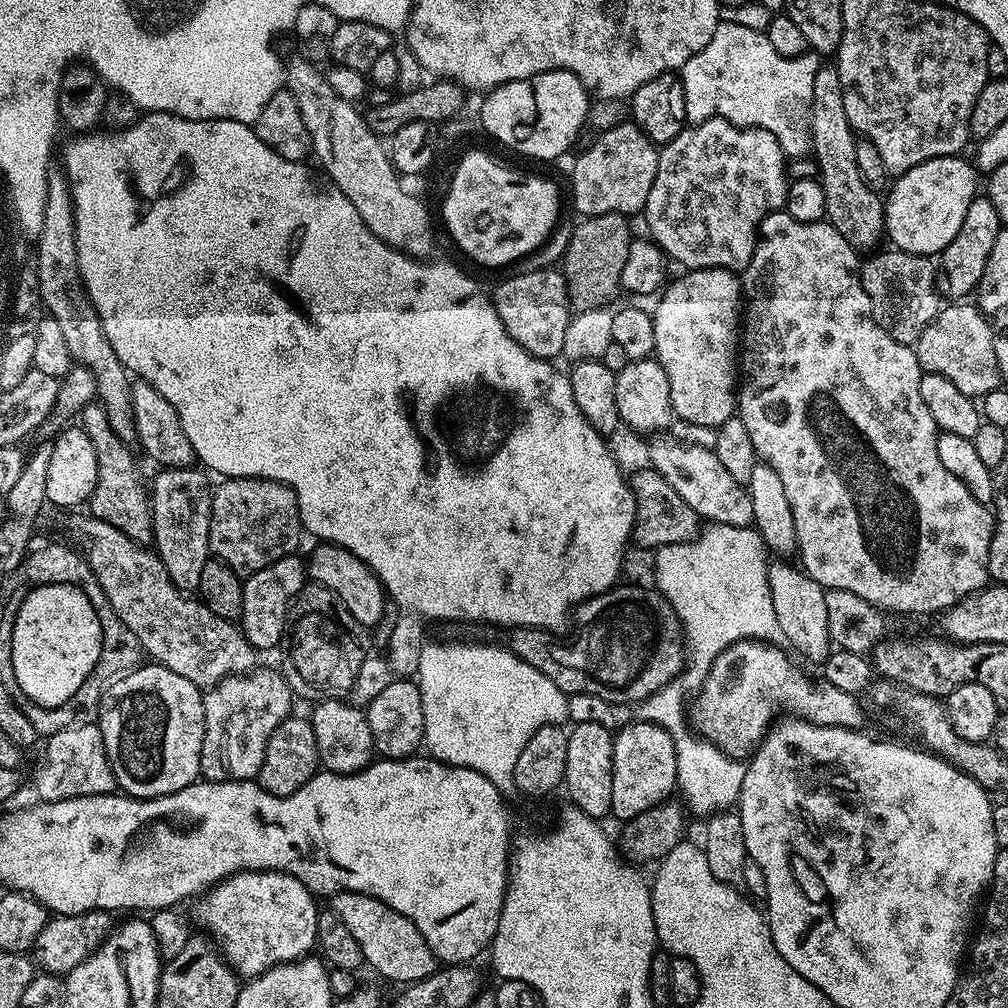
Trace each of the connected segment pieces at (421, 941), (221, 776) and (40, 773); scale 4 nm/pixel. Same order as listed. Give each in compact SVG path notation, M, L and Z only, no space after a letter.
M337 892L331 897L330 911L342 918L346 930L358 938L358 946L362 946L364 964L372 967L380 976L393 980L399 986L407 986L416 983L417 980L425 980L430 974L438 971L436 953L430 950L426 938L398 910L386 906L373 896L367 896L361 892Z
M257 667L247 674L227 676L203 693L204 741L200 751L200 776L205 780L250 780L259 777L266 742L280 723L293 711L294 693L283 675L272 668Z
M99 723L64 729L47 737L43 744L44 753L36 768L36 792L41 801L53 804L79 796L107 796L116 788Z

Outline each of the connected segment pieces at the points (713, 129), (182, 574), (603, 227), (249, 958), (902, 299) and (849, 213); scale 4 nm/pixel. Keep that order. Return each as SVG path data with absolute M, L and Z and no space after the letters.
M715 116L709 120L702 121L701 124L686 126L669 144L663 145L659 149L659 154L658 174L654 174L654 186L650 186L650 198L646 198L646 206L643 211L649 223L649 232L654 243L659 246L661 252L664 253L669 261L677 260L682 266L681 269L684 270L727 268L730 272L739 273L747 268L758 243L760 223L771 212L781 211L784 208L784 199L788 197L790 179L786 167L786 157L784 151L780 148L779 142L774 138L774 134L770 134L761 128L740 128L736 124L731 124Z
M199 467L165 468L157 471L156 481L150 484L150 507L152 509L152 534L154 551L166 566L166 574L185 594L195 593L201 581L202 568L210 559L208 535L210 534L210 514L212 513L213 489L208 488L205 473Z
M619 212L589 216L572 232L564 252L564 281L568 287L568 303L577 313L605 307L615 292L621 291L620 275L628 261L634 237L628 232L628 221Z
M235 872L195 901L196 920L214 941L220 955L232 965L237 977L251 978L279 964L302 960L317 947L318 907L312 900L315 899L308 887L285 872Z
M899 250L884 251L869 255L861 263L862 290L866 290L866 298L870 298L874 322L878 322L890 338L912 346L942 307L942 297L936 288L936 264L931 256L919 257Z
M821 66L814 74L810 105L810 148L820 167L819 182L826 190L826 220L834 226L834 230L838 230L838 234L842 234L842 238L846 238L846 242L850 242L857 253L868 254L879 249L880 239L885 239L886 204L881 193L870 187L858 170L857 143L858 137L846 118L846 106L842 102L842 78L838 78L835 66Z

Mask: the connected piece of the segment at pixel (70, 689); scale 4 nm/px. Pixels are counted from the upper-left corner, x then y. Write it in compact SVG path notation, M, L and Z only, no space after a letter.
M42 584L31 589L14 612L12 660L17 684L34 703L58 707L84 682L98 662L103 630L94 607L80 588L66 584Z

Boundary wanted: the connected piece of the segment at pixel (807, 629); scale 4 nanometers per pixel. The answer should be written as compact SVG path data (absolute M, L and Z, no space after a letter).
M776 558L768 566L770 594L774 602L774 614L778 618L778 626L782 626L784 640L792 643L806 659L822 662L833 647L826 610L828 592L824 585L819 584L813 576L809 576L803 567L795 563L787 564L788 562L787 559Z

